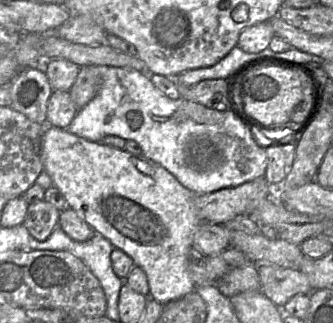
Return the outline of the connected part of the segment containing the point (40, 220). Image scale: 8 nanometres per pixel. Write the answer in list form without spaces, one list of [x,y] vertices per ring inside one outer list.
[[[45,200],[29,204],[23,225],[35,239],[44,241],[59,225],[60,212]]]

